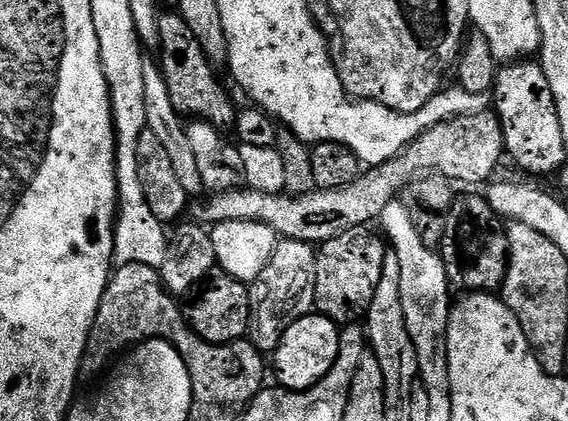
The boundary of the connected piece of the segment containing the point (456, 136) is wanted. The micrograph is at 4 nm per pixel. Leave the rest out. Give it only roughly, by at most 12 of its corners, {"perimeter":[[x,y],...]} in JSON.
{"perimeter":[[494,112],[426,129],[344,189],[208,196],[194,220],[322,243],[378,222],[416,177],[479,187],[504,160]]}

